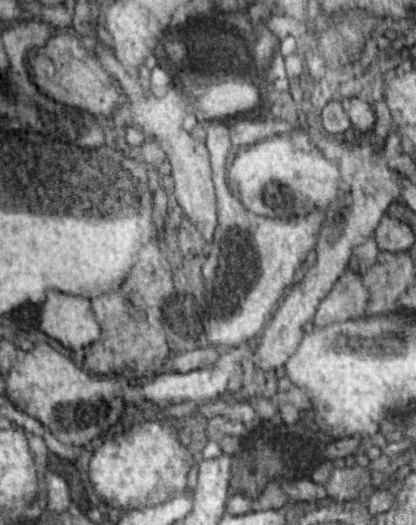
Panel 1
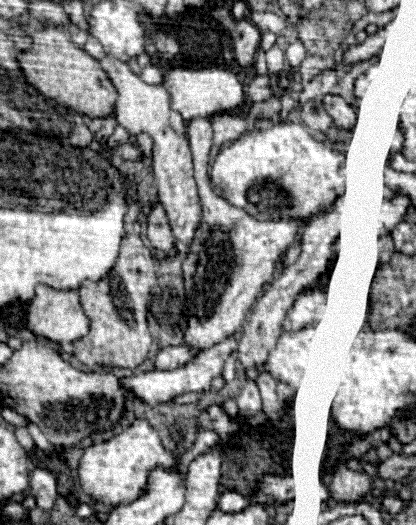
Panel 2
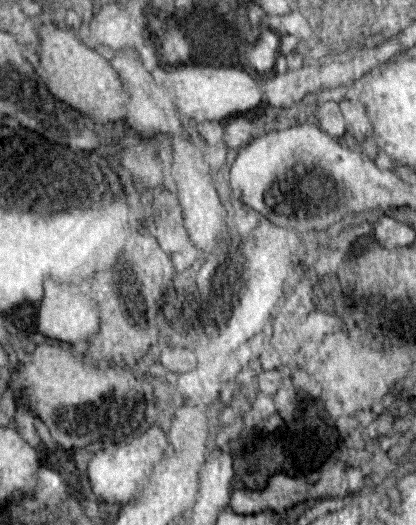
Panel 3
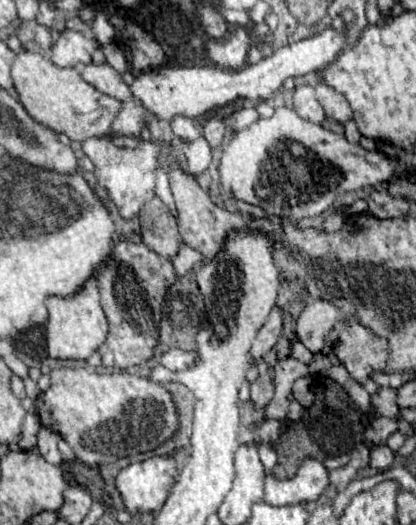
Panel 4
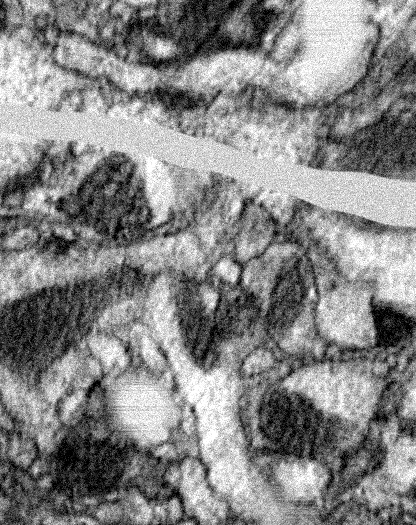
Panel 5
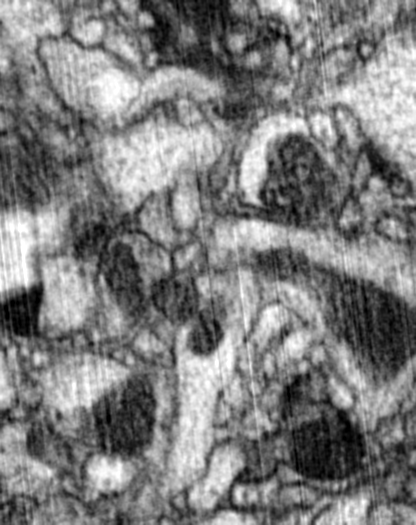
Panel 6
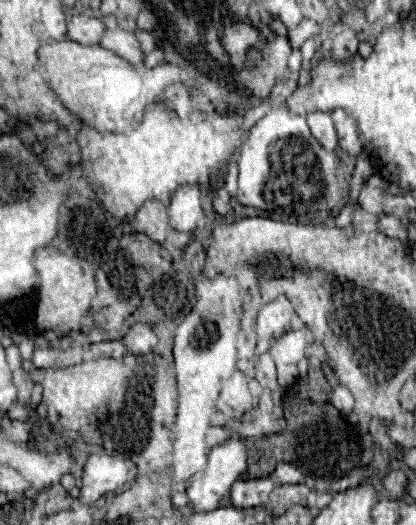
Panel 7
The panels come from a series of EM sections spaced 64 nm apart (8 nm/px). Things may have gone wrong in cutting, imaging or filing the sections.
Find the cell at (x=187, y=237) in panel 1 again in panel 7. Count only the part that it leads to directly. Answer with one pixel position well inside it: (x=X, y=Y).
(x=152, y=219)

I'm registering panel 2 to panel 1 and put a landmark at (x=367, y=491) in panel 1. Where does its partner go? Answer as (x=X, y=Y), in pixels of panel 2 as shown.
(x=379, y=493)

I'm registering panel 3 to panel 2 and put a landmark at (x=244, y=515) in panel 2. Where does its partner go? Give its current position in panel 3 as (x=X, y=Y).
(x=254, y=517)

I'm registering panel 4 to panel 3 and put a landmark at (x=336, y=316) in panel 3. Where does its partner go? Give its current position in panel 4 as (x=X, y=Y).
(x=342, y=298)

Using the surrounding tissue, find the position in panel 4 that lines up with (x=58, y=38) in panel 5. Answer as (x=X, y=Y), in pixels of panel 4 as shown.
(x=328, y=32)

